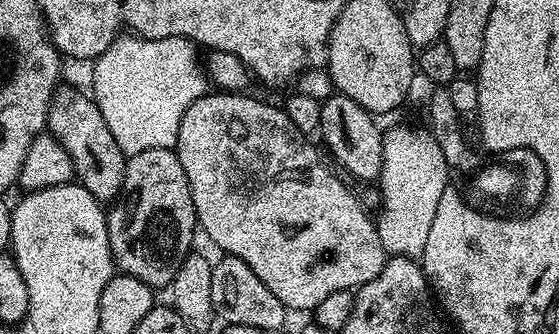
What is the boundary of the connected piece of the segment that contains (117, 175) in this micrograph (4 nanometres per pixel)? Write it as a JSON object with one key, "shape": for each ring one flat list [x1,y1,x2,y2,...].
{"shape":[[57,88,48,105,47,132,66,147,75,180,102,203,111,203,120,196,120,188,124,186,126,154,118,147,110,127,106,127,106,119,102,119,102,111,98,111,95,100,87,92,64,88]]}

